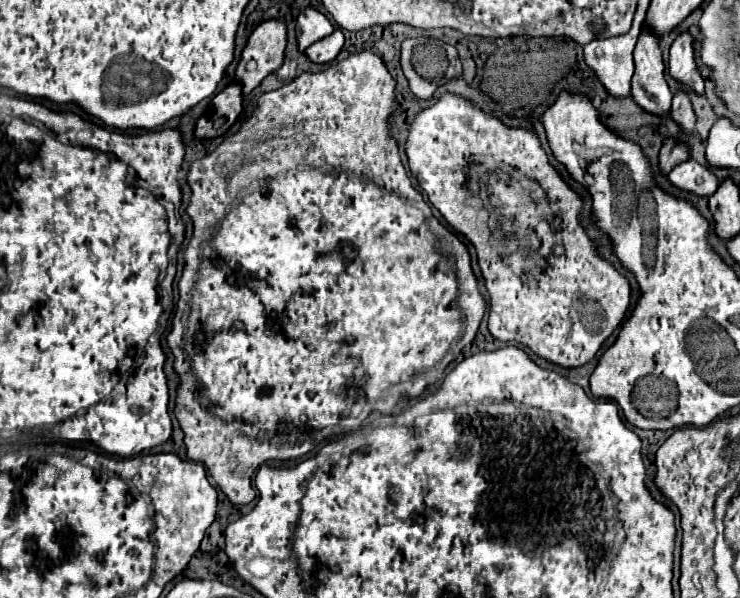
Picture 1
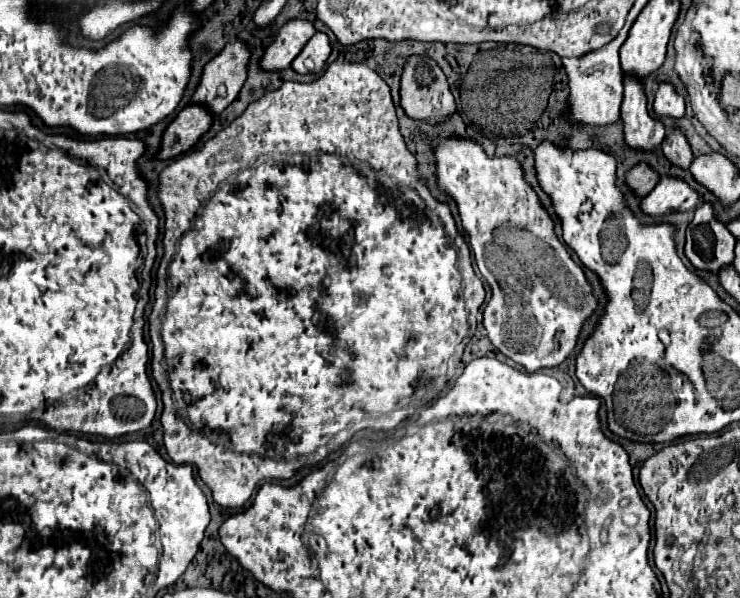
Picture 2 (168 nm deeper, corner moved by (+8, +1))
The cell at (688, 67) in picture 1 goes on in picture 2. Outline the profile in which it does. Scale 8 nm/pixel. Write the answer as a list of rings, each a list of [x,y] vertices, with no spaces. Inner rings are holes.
[[[669,81],[659,83],[653,107],[655,107],[655,113],[659,117],[665,117],[665,115],[683,117],[685,115],[685,99],[683,99],[683,95],[677,93],[675,85]]]

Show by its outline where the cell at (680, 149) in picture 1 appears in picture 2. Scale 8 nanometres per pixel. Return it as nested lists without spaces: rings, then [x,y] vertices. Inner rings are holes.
[[[641,161],[641,163],[637,163],[633,169],[627,171],[625,181],[627,181],[627,185],[629,185],[639,197],[645,197],[645,195],[649,195],[649,191],[653,191],[653,187],[657,185],[659,173],[657,173],[651,165],[647,165],[647,163]]]

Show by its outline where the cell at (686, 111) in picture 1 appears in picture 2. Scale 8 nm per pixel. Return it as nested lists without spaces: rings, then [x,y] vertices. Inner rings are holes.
[[[675,127],[673,131],[669,131],[661,143],[665,157],[673,163],[679,165],[683,169],[689,169],[691,161],[693,161],[693,153],[691,147],[687,143],[687,137],[683,135],[683,131],[679,127]]]

